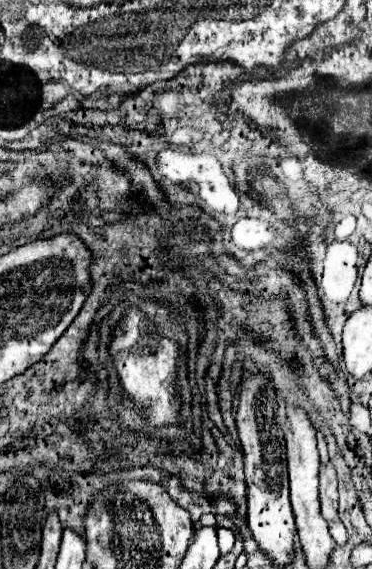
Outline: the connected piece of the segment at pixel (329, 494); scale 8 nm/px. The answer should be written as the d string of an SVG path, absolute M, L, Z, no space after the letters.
M332 464L320 466L320 506L324 520L338 520L336 468Z

